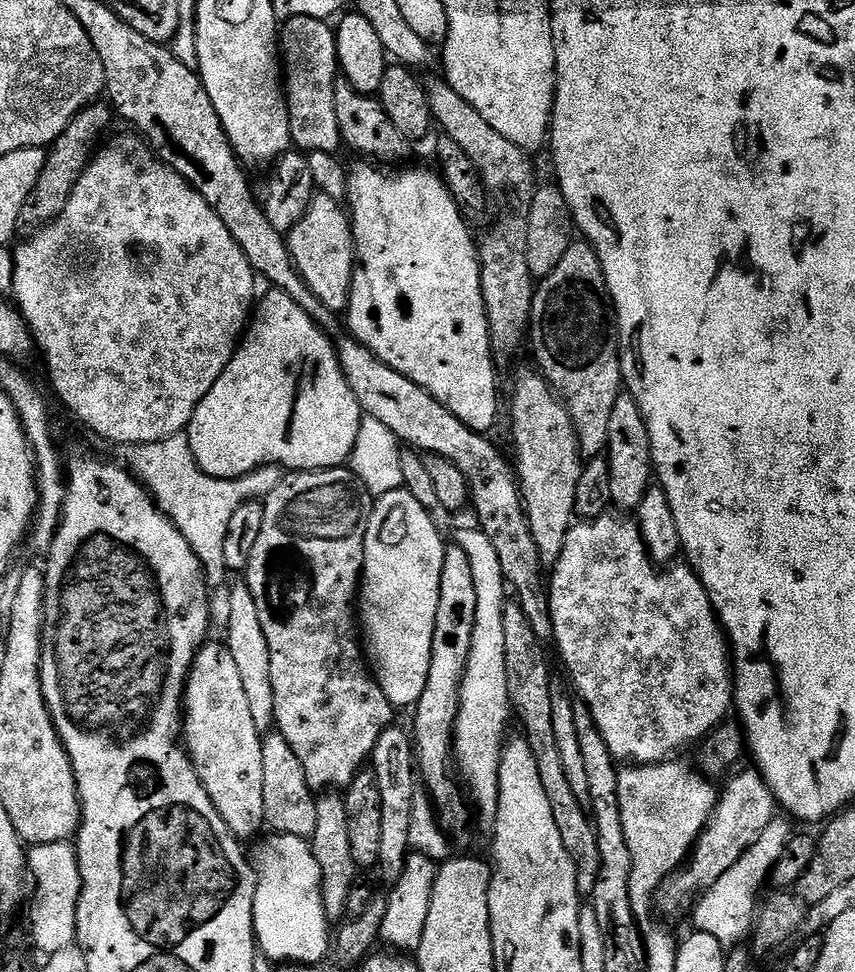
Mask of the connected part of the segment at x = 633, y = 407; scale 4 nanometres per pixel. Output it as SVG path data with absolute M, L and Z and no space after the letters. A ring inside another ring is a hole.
M622 394L614 402L614 411L610 414L610 430L606 459L610 466L610 494L612 504L620 510L635 510L642 502L646 490L653 483L652 447L650 434L646 430L646 422L642 418L642 410L638 402L627 394Z

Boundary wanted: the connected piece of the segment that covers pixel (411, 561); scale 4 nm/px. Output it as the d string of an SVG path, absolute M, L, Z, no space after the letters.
M405 487L379 497L373 504L376 505L371 505L364 525L364 570L358 588L358 628L364 631L362 652L393 709L411 709L422 698L432 661L446 541L432 521L433 513L424 509Z

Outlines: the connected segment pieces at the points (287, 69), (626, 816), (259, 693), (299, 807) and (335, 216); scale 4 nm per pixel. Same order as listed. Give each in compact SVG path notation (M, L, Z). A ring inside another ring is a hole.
M292 16L278 32L282 53L282 87L288 101L290 134L299 151L339 153L342 148L338 119L334 112L335 82L340 72L338 36L328 20Z
M669 758L658 764L638 764L619 769L618 806L632 859L630 902L637 917L644 918L648 907L653 907L660 883L687 861L716 808L718 788L703 772L693 765L692 768L683 764L680 758Z
M247 583L232 584L230 589L231 617L226 629L226 643L234 662L238 665L242 690L246 690L254 726L264 734L273 727L276 718L274 686L270 682L270 642L266 642L266 630L262 630L262 618L258 618L258 606L254 603L254 594L250 594Z
M278 730L269 731L262 740L262 806L265 825L273 833L282 836L310 838L318 822L316 801L313 788L306 782L302 762L298 762L298 754L290 750L290 742L286 742Z
M317 191L306 214L288 231L286 239L288 252L308 289L332 312L343 313L348 307L352 275L356 272L356 243L352 237L349 213L342 207L341 201Z

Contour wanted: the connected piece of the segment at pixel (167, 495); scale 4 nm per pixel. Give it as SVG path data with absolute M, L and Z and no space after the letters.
M184 434L149 444L134 444L125 447L123 452L123 463L127 470L148 489L156 501L156 507L172 519L173 526L184 535L194 550L209 589L221 587L225 583L224 575L229 571L222 546L226 546L226 530L234 510L248 500L263 501L274 490L274 486L283 482L285 469L278 464L265 464L245 476L239 476L237 480L214 478L196 465L190 442Z

